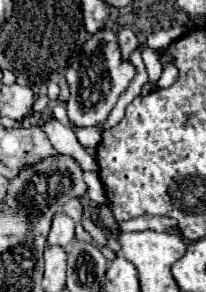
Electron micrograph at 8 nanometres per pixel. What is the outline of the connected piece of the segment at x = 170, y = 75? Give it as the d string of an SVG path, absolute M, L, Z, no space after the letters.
M170 65L170 67L166 67L166 69L162 71L162 77L158 79L156 87L162 87L162 89L166 89L166 87L170 87L170 85L176 81L176 77L178 77L178 69L176 69L174 65Z

